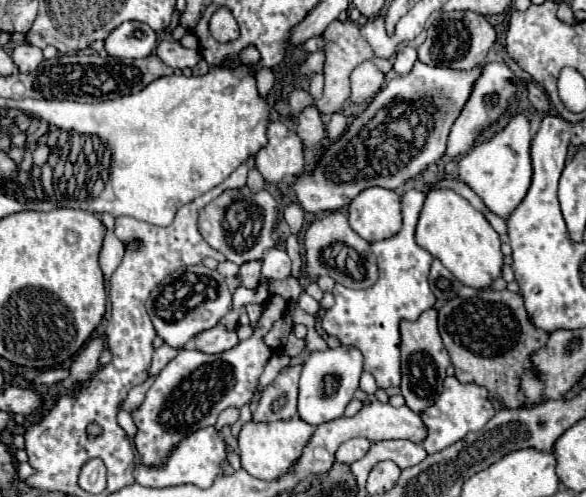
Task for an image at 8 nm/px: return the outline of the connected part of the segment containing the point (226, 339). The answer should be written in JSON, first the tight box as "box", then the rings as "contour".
{"box":[195,323,239,353],"contour":[[[221,323],[209,331],[203,331],[195,337],[197,349],[203,353],[223,353],[227,349],[233,349],[239,339],[235,331],[227,331]]]}

